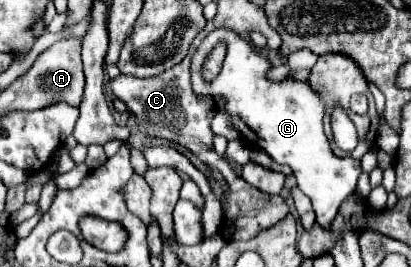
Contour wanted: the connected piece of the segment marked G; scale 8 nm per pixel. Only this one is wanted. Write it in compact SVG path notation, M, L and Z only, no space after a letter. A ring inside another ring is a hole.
M215 29L201 43L191 61L191 81L193 89L199 95L225 95L225 111L231 115L233 125L239 129L241 139L247 147L263 149L271 155L273 161L289 165L299 189L311 199L317 223L329 227L333 217L339 211L343 199L355 191L357 177L361 173L361 163L345 157L339 159L333 155L329 141L323 133L323 103L309 89L307 83L297 83L283 79L271 83L265 79L265 73L271 69L269 61L257 53L257 49L237 33L229 29ZM225 41L227 55L219 75L213 81L203 79L203 63L207 53L215 49L217 43Z

